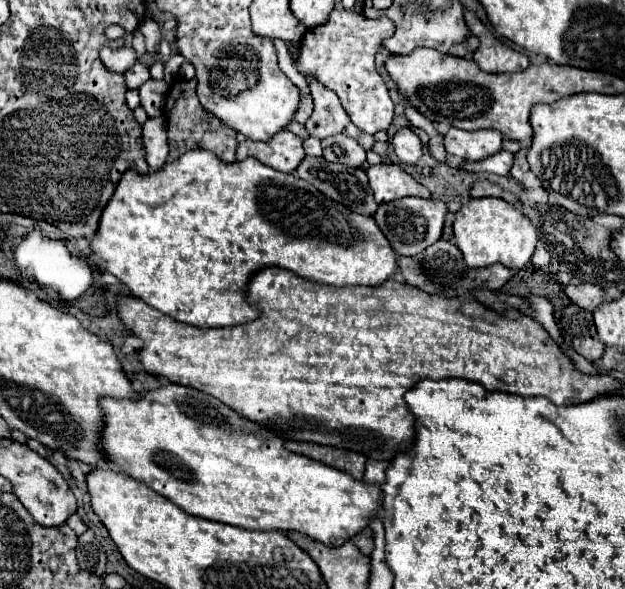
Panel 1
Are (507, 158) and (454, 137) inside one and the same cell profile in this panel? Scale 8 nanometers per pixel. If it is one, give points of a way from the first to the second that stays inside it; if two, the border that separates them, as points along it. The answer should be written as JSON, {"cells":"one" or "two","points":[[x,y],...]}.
{"cells":"two","points":[[456,160],[466,160],[473,162],[481,161],[483,158],[490,157],[491,154],[498,153],[498,151],[503,150]]}

